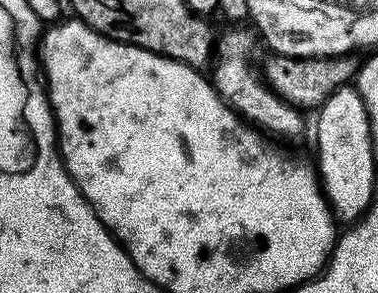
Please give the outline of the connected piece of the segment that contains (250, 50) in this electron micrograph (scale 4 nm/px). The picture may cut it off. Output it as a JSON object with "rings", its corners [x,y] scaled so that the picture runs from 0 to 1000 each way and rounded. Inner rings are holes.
{"rings":[[[664,99],[659,102],[603,102],[585,130],[579,119],[566,157],[571,201],[558,229],[563,239],[561,253],[556,249],[556,276],[582,317],[582,331],[648,420],[664,423],[722,474],[783,471],[804,444],[807,392],[786,365],[767,358],[754,334],[733,328],[701,280],[696,249],[680,229],[677,239],[667,229],[683,130]]]}

